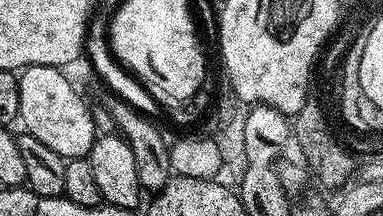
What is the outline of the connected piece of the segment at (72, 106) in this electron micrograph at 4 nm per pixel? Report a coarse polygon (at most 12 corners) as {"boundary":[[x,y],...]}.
{"boundary":[[57,67],[19,75],[18,122],[63,159],[85,159],[96,116]]}

